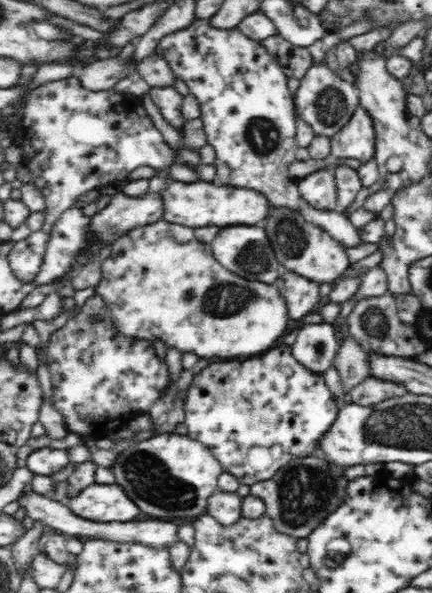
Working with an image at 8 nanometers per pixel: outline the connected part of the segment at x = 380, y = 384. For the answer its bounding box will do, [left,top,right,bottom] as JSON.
[349,377,409,405]

